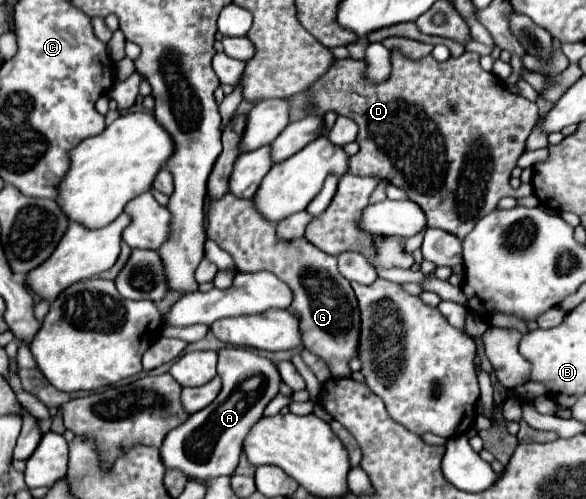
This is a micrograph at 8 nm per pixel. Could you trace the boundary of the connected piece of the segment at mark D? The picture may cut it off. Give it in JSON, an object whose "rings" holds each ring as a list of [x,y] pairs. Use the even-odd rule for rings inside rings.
{"rings":[[[398,49],[390,51],[392,73],[382,83],[370,83],[366,79],[366,63],[354,59],[334,61],[330,71],[318,79],[308,91],[290,97],[292,113],[290,121],[302,119],[306,113],[324,115],[326,111],[336,111],[338,115],[350,117],[358,123],[358,145],[360,151],[350,159],[350,173],[360,177],[388,179],[392,185],[406,191],[406,195],[426,211],[428,227],[438,227],[458,235],[460,239],[490,211],[496,209],[502,197],[526,197],[532,195],[528,189],[512,189],[510,173],[516,167],[518,157],[526,149],[526,139],[538,119],[536,103],[516,97],[506,91],[504,83],[494,73],[480,67],[480,57],[476,53],[464,53],[462,57],[450,57],[446,61],[436,61],[426,55],[418,61],[404,57]],[[308,101],[314,101],[312,111],[304,111]]]}

